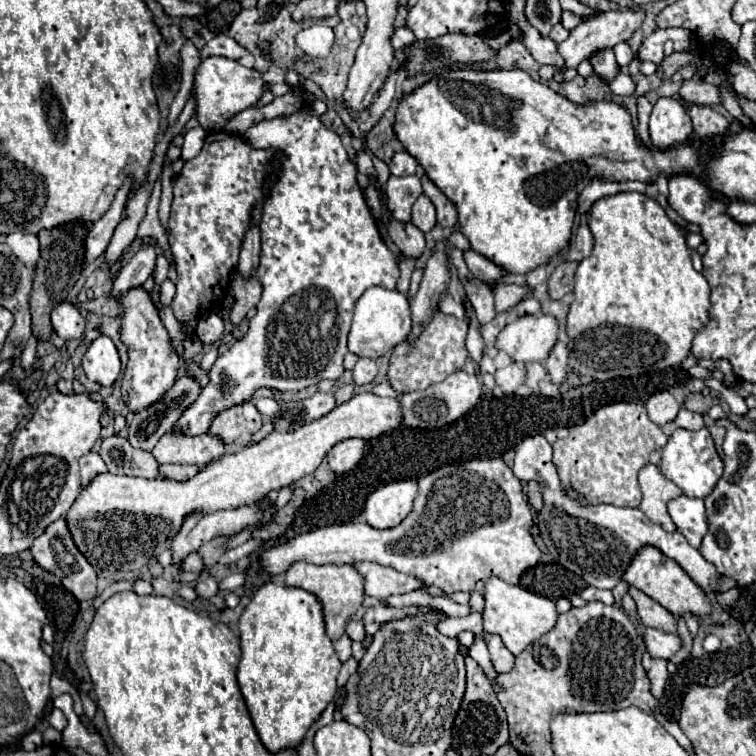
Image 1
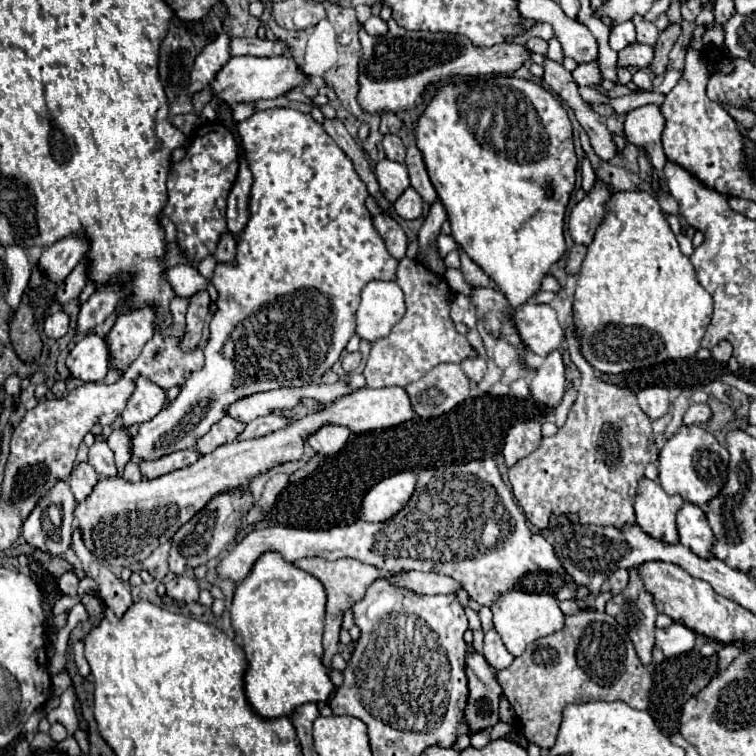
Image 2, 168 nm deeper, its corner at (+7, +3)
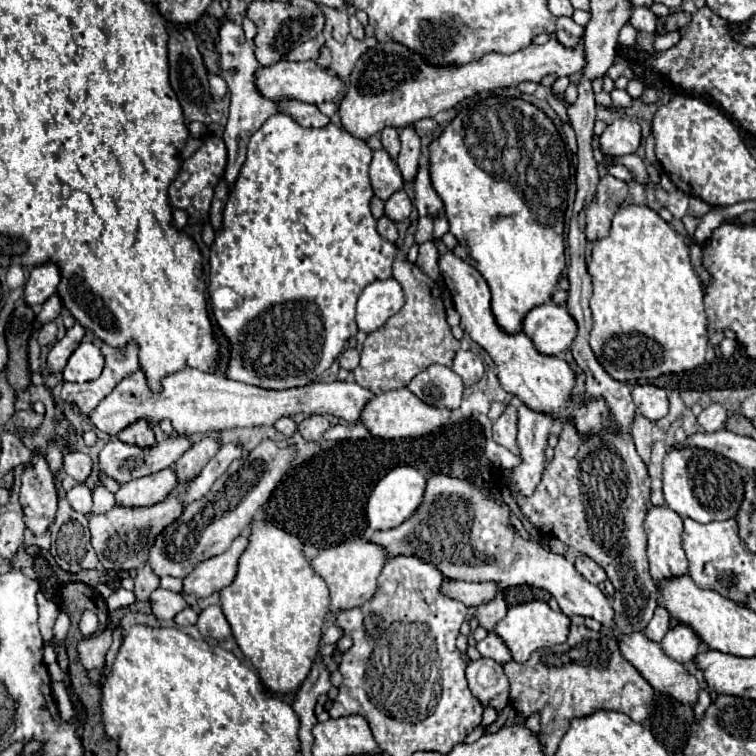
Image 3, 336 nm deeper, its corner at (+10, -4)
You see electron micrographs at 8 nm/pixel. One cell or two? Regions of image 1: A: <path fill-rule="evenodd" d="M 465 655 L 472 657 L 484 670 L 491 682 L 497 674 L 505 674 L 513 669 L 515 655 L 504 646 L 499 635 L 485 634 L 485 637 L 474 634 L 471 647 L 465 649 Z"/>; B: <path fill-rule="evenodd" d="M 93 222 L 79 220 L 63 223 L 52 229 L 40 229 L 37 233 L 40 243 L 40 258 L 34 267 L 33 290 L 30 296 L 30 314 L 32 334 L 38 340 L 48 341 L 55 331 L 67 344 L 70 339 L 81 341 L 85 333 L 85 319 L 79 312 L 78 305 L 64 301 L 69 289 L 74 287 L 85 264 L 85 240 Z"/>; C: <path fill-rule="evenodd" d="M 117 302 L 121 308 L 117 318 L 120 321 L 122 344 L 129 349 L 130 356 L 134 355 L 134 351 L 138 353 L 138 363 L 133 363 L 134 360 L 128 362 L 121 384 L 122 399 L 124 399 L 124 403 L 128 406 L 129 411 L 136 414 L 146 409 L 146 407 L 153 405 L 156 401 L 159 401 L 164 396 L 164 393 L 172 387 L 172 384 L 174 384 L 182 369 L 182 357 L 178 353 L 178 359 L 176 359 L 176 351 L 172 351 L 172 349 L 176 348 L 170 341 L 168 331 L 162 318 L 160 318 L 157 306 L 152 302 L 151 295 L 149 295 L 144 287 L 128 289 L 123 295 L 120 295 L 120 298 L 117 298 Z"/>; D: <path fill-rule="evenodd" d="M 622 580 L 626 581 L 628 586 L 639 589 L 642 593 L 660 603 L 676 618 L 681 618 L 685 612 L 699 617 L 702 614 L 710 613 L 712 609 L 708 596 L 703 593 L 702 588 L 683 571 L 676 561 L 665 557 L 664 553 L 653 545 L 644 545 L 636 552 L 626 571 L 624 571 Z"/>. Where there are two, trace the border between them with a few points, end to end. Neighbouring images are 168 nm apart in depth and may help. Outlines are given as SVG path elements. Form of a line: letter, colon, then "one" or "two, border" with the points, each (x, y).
A: two, border (485, 637), (484, 642), (487, 646), (491, 665), (497, 673)
B: two, border (64, 301), (60, 301), (50, 311), (50, 322), (53, 330)
C: one
D: one

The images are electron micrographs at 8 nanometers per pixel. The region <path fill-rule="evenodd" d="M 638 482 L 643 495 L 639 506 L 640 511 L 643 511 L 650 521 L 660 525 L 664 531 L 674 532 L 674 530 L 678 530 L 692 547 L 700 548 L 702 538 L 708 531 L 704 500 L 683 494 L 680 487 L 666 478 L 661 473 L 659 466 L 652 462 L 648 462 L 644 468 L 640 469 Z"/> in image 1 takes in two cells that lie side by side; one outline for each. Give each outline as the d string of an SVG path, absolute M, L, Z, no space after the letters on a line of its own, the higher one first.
M648 462L644 468L638 472L638 482L642 492L640 511L664 531L674 532L676 525L672 522L667 511L667 503L675 497L683 495L680 487L666 478L661 473L659 466Z
M680 495L667 503L672 522L692 547L700 548L702 538L708 531L705 502L697 497Z

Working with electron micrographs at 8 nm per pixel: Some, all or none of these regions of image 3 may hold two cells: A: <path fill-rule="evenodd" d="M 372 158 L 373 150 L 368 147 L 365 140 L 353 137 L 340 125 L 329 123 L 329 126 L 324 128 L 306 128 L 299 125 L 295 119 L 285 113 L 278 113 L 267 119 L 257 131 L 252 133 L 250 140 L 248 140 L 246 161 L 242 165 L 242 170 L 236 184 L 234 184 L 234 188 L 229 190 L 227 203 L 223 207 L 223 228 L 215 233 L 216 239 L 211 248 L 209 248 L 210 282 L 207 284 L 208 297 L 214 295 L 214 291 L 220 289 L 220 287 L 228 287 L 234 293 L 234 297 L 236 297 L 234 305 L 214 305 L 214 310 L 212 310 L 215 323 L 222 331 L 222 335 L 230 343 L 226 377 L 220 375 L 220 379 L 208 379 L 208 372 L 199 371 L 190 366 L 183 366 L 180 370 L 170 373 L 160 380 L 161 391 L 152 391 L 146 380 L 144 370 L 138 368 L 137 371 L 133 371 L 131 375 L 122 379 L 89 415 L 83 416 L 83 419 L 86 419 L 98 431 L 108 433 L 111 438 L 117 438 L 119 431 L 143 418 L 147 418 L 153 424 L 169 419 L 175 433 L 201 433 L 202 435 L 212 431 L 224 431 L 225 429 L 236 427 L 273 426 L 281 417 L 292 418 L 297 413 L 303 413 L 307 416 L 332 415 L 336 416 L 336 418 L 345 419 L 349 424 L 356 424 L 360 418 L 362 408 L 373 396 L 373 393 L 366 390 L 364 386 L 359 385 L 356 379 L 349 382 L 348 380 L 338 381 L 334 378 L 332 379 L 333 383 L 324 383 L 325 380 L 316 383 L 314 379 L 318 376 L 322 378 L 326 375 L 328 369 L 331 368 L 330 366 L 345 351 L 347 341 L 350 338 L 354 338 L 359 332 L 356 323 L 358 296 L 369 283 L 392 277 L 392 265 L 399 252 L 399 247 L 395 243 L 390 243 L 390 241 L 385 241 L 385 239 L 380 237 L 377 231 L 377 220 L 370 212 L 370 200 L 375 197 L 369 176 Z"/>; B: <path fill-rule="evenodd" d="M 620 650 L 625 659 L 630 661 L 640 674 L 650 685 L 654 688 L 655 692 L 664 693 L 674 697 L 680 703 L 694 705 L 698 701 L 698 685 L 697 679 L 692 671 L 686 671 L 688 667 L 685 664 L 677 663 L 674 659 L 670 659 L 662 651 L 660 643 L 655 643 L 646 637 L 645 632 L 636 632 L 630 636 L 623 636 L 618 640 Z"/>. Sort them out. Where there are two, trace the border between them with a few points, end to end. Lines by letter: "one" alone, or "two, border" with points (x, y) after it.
A: two, border (226, 377), (253, 386), (276, 390), (304, 386), (312, 381), (314, 382)
B: one

